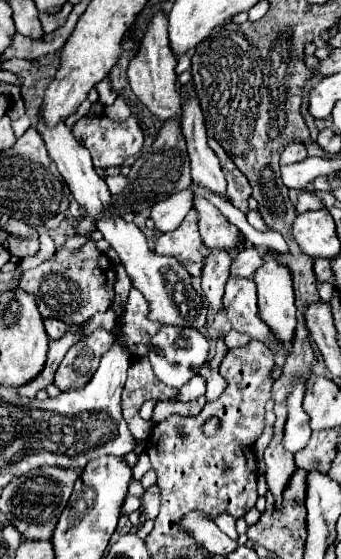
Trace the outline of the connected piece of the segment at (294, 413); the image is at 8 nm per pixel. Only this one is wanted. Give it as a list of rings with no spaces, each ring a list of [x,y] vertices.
[[[300,381],[296,385],[296,389],[290,393],[288,397],[288,421],[286,421],[286,429],[284,429],[284,439],[282,445],[286,447],[286,451],[296,453],[300,451],[308,439],[310,439],[310,417],[306,415],[306,411],[302,409],[302,397],[304,397],[304,383]]]

